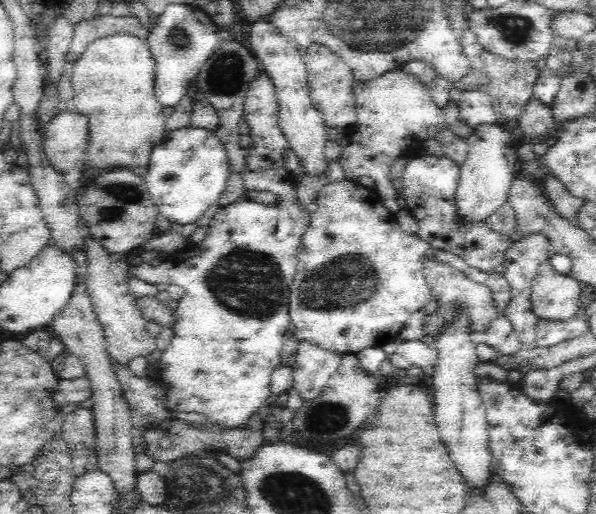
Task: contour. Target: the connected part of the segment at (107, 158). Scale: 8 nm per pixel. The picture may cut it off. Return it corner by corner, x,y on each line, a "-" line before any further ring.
114,34
108,38
100,38
92,42
73,62
71,86
74,89
72,100
64,105
64,109
82,114
88,120
89,138
80,166
80,178
76,185
88,188
92,180
102,177
115,169
129,169
144,178
151,148
167,135
166,116
162,113
158,98
154,96
154,80
156,68
148,46
130,34

